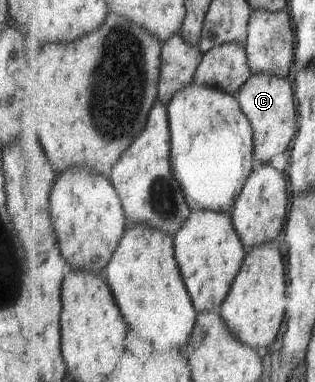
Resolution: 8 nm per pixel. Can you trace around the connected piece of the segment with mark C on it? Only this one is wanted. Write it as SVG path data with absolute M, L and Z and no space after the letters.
M257 73L239 89L237 99L254 128L256 162L270 163L277 155L285 153L297 133L296 93L291 83L282 76Z

